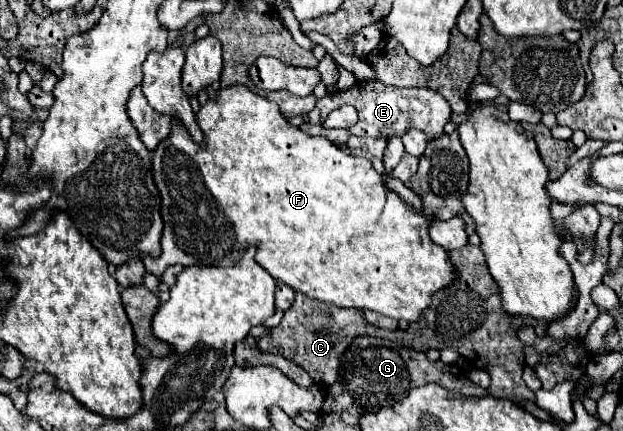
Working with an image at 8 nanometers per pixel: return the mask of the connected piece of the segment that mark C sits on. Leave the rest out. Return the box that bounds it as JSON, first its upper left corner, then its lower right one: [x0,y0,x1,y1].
[259,293,391,387]

